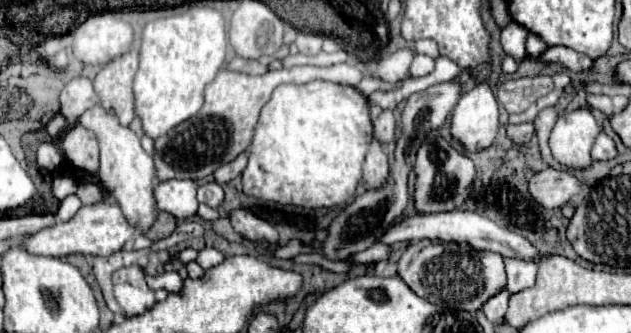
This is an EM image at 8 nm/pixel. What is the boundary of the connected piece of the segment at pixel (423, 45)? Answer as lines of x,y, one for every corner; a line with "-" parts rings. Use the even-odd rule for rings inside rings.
417,40
415,42
415,52
427,54
431,58
437,58
439,56
439,48
437,48
437,42
435,40

